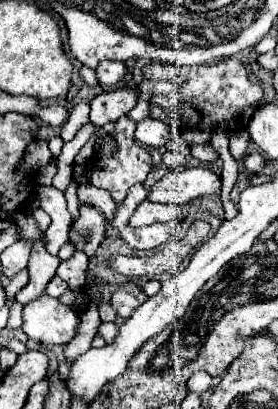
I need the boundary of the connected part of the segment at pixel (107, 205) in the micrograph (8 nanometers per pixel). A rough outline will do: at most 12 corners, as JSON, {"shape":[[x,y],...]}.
{"shape":[[81,185],[79,201],[103,211],[111,221],[115,201],[109,193]]}

